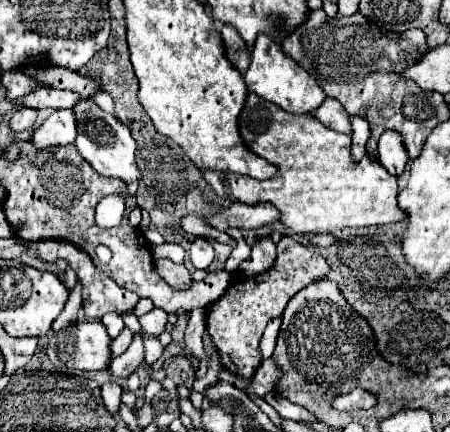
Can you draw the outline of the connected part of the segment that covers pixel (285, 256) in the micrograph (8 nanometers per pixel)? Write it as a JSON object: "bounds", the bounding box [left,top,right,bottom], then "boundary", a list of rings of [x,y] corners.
{"bounds":[206,236,328,378],"boundary":[[[282,236],[282,240],[278,242],[278,258],[270,270],[258,276],[244,276],[242,272],[236,272],[226,294],[218,302],[214,302],[206,314],[206,328],[218,348],[222,368],[236,376],[252,378],[262,364],[258,344],[266,324],[284,312],[286,304],[300,288],[308,286],[314,276],[322,278],[326,272],[328,264],[322,256],[318,256],[310,248],[304,248],[300,242],[294,242],[288,236]]]}

